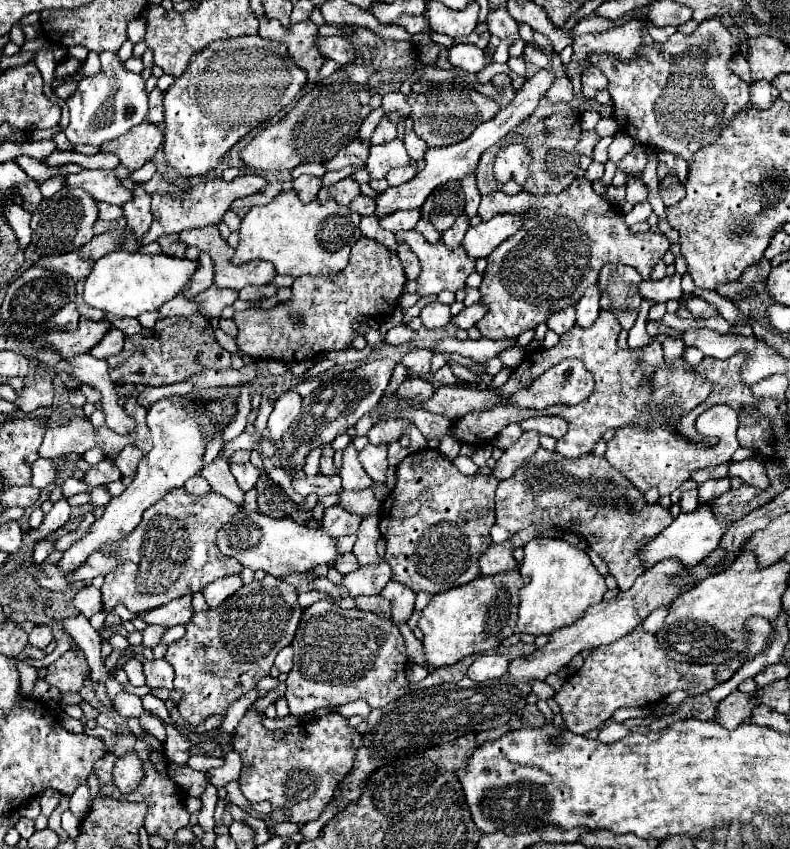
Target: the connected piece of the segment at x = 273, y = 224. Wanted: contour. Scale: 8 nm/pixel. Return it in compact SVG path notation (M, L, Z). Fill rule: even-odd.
M293 190L277 194L267 206L251 208L239 228L239 244L231 258L233 264L251 260L269 260L277 274L299 278L299 276L333 276L341 272L349 260L349 250L355 240L361 238L359 216L347 206L333 204L327 200L319 204L301 204Z

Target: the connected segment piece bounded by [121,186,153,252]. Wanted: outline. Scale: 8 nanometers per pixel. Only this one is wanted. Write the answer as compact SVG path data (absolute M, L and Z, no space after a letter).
M135 186L133 198L121 206L127 220L127 228L131 228L131 232L127 234L127 240L123 240L121 244L125 250L137 252L139 238L149 230L151 220L153 220L149 204L151 204L151 196L143 190L143 186Z

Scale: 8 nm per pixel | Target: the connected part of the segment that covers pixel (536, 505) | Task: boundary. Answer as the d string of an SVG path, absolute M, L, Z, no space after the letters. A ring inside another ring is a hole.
M539 448L531 460L535 464L523 464L515 476L503 480L495 492L495 514L497 526L507 528L509 532L519 532L529 524L559 524L561 528L583 536L599 558L607 564L609 574L615 576L619 590L631 588L635 578L643 574L639 558L635 552L639 544L651 540L663 528L671 524L671 514L659 504L647 504L643 494L633 488L633 484L615 472L605 458L587 454L575 460L567 460L557 452ZM597 482L605 482L619 490L623 496L591 496Z

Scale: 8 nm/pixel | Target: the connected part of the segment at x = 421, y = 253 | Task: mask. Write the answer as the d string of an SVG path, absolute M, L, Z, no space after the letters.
M405 230L405 232L397 232L395 234L399 242L407 244L419 258L421 262L421 274L417 278L417 294L427 296L427 294L439 294L441 290L449 290L449 292L457 292L465 286L465 278L475 270L475 260L471 260L467 256L467 252L463 252L463 246L455 248L455 250L447 250L447 246L443 242L439 244L429 244L425 240L425 236L417 230Z

